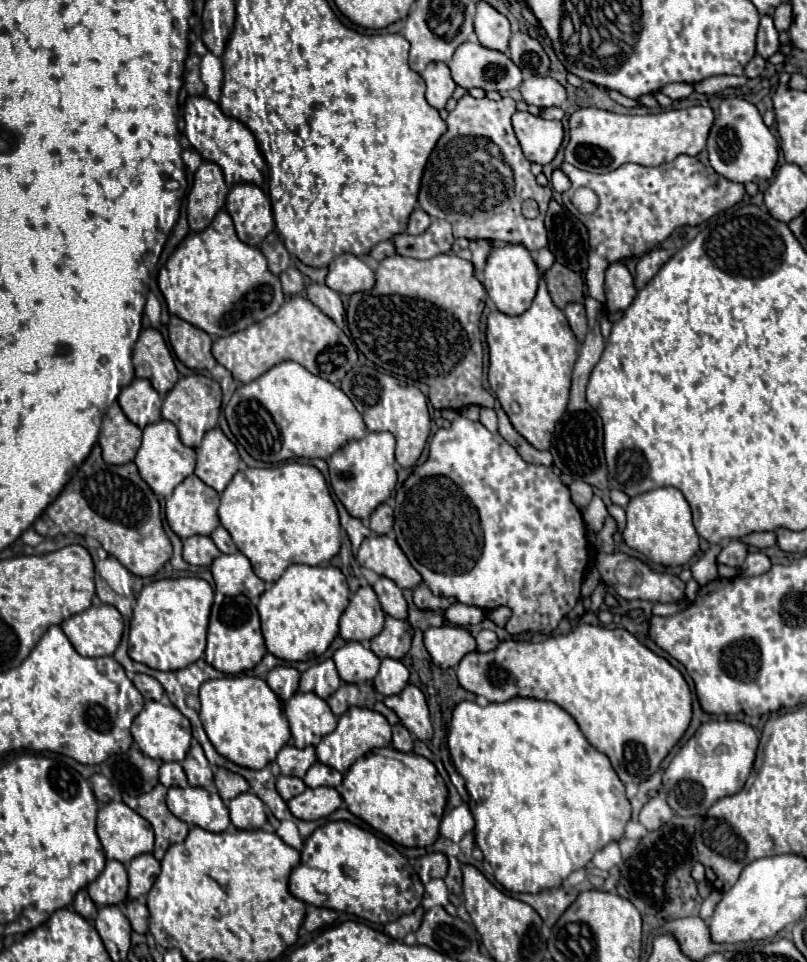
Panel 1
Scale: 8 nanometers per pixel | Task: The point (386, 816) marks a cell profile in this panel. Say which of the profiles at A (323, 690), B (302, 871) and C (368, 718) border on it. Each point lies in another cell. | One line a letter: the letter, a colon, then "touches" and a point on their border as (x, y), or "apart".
A: apart
B: touches (385, 837)
C: touches (364, 754)

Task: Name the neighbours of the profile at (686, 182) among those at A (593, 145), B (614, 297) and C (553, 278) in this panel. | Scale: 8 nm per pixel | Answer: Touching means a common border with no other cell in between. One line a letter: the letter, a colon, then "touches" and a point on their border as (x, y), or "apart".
A: touches (629, 162)
B: touches (603, 278)
C: touches (584, 281)

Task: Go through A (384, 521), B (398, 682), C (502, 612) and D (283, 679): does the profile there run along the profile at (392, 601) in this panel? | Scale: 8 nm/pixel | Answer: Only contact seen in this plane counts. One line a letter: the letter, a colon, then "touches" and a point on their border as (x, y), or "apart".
A: apart
B: apart
C: apart
D: apart

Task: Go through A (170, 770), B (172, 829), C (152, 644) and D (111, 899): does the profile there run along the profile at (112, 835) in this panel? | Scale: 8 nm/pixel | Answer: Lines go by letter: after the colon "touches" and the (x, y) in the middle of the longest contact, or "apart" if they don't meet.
A: apart
B: touches (144, 819)
C: apart
D: touches (117, 860)

